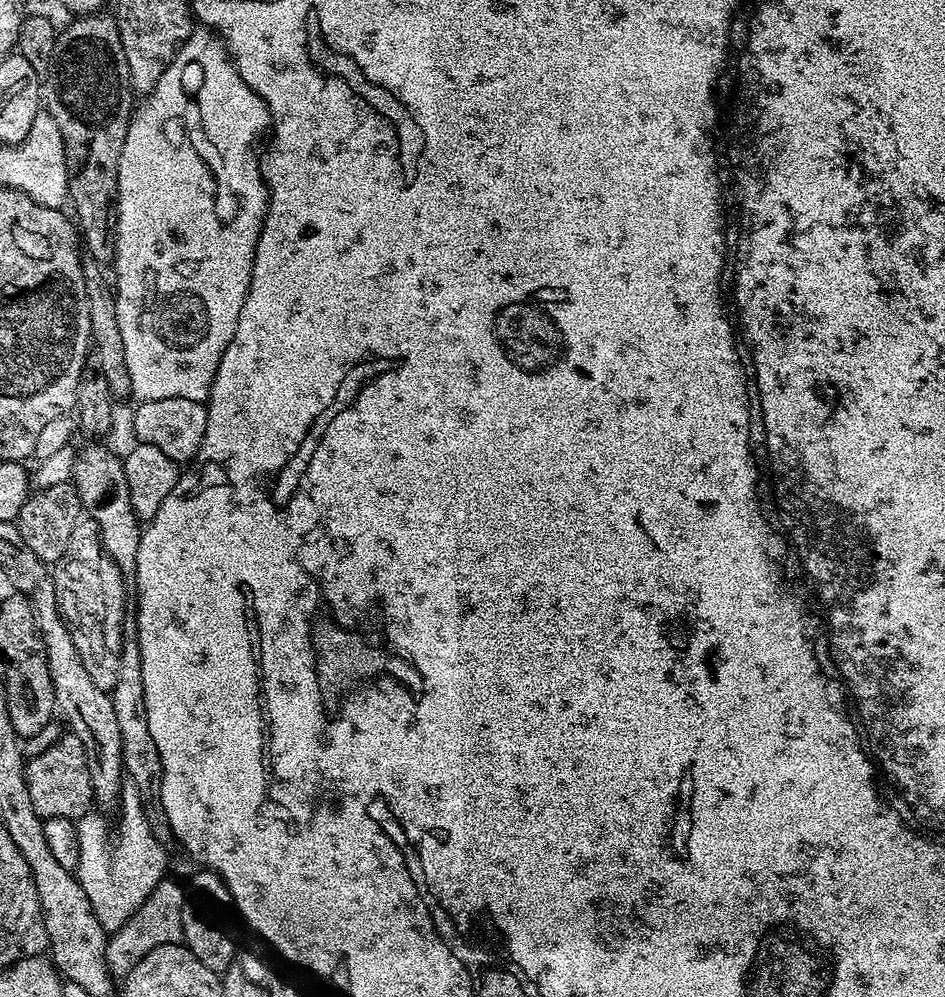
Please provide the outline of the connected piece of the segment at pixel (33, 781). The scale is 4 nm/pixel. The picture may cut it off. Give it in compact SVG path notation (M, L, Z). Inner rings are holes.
M73 734L61 735L42 754L31 757L24 765L24 777L30 790L30 802L34 802L34 810L41 818L79 821L93 807L92 788L82 742Z

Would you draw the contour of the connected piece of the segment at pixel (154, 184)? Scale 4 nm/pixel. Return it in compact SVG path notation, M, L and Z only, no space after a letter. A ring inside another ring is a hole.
M196 30L188 37L188 41L180 48L180 52L170 62L170 66L162 74L162 78L158 78L158 86L154 86L154 90L147 93L144 105L133 115L132 121L128 124L128 133L126 134L126 142L122 146L122 154L118 162L118 186L116 187L116 199L114 201L114 235L116 238L116 259L114 261L114 269L116 268L116 280L114 276L114 291L116 293L116 305L118 306L118 330L122 334L122 342L126 345L126 370L130 374L130 382L132 383L131 395L137 396L137 401L145 400L174 400L183 402L183 400L200 400L207 401L212 395L212 383L214 382L214 374L220 365L222 354L226 350L226 346L230 346L230 342L234 338L234 330L238 326L238 318L244 309L246 302L246 294L252 285L252 267L254 266L254 258L256 257L256 247L258 246L258 238L260 231L264 225L264 215L268 213L268 185L262 175L262 144L260 148L260 139L267 137L270 132L272 116L268 112L266 102L260 96L260 93L252 89L252 85L244 81L243 76L236 73L236 67L232 65L229 53L226 51L223 43L211 31Z

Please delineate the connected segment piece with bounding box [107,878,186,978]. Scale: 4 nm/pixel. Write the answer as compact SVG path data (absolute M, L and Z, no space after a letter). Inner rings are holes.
M165 878L151 892L143 906L119 928L109 935L107 944L107 966L113 977L123 978L150 952L158 946L176 944L182 939L181 910L184 905L185 887Z

